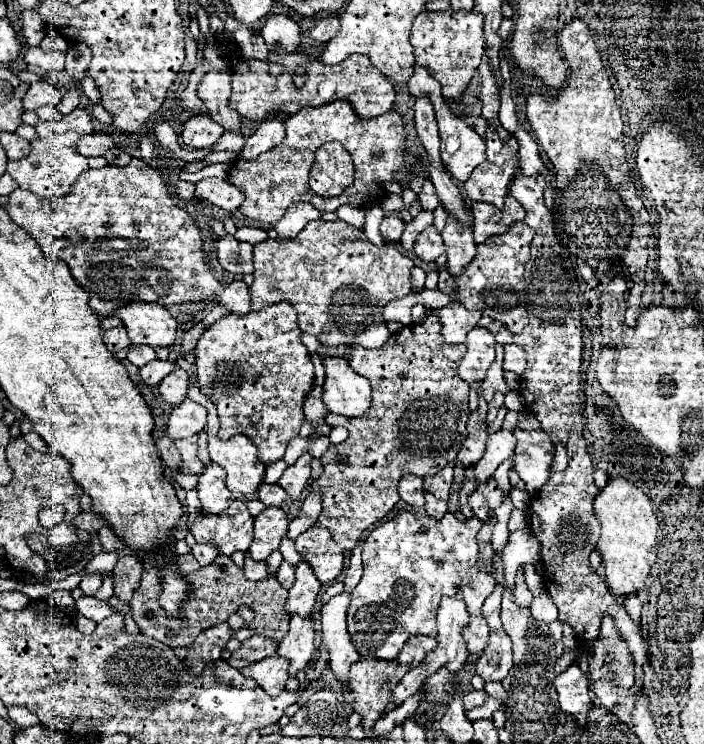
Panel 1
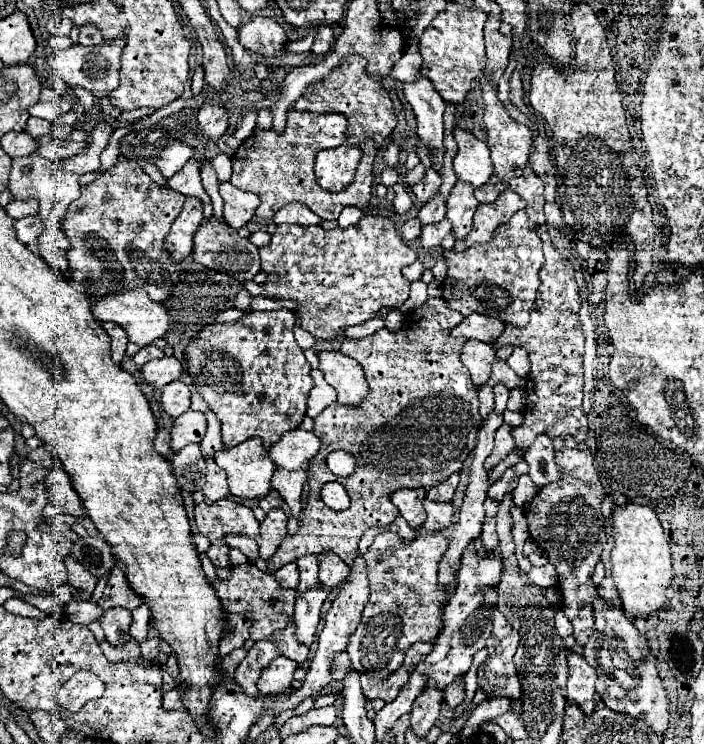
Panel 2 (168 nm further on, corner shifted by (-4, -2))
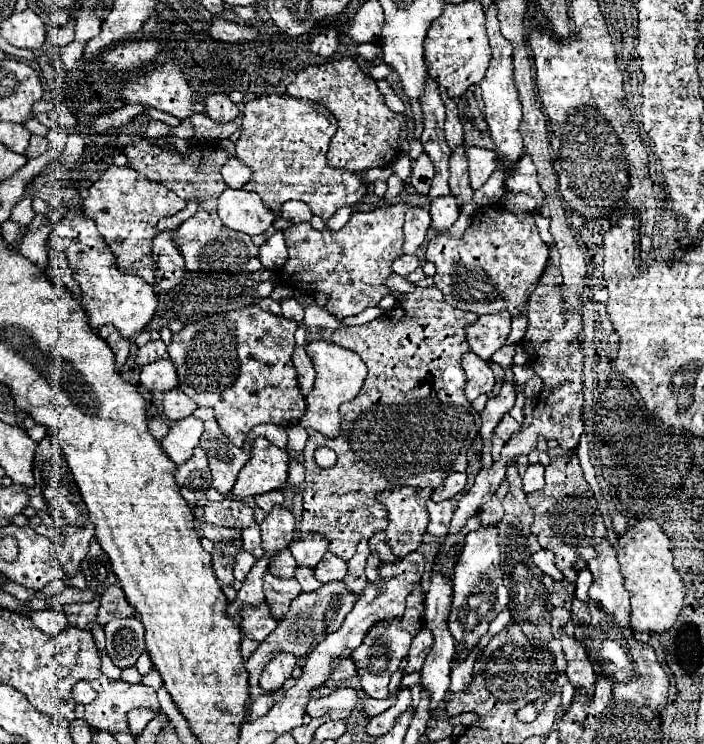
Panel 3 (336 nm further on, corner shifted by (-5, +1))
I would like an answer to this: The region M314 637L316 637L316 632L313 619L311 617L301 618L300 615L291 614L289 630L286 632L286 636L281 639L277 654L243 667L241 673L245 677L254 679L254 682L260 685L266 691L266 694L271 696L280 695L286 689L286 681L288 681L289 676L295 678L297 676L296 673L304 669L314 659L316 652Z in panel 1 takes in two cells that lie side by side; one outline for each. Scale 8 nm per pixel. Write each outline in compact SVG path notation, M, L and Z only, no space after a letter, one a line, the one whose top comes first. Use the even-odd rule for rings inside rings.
M291 614L289 630L277 648L277 654L288 659L289 676L295 678L296 673L314 659L314 637L316 632L313 619Z
M274 654L272 657L266 657L262 661L243 667L241 673L245 677L254 679L254 682L260 685L266 694L277 696L286 689L286 681L289 678L289 662L285 657Z

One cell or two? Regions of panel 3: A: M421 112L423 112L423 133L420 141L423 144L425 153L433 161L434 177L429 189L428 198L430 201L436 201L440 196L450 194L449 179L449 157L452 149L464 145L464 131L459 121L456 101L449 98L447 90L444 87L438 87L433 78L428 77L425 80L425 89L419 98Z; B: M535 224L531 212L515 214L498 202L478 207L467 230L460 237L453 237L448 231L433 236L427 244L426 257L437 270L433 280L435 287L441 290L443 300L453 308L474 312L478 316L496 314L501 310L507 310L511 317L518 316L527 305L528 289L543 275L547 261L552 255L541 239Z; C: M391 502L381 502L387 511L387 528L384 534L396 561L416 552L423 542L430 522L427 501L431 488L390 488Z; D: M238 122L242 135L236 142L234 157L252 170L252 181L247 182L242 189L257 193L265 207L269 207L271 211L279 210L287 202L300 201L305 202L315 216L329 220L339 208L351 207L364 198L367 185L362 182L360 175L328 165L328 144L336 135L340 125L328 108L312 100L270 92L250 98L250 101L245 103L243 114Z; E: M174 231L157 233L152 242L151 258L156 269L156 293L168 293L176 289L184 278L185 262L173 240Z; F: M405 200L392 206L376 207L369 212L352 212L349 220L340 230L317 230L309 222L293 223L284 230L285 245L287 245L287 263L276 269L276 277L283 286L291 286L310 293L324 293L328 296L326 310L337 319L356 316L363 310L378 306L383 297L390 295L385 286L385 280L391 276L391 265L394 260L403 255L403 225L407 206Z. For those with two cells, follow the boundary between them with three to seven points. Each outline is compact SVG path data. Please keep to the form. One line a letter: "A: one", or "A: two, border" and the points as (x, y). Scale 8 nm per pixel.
A: two, border (438, 87), (438, 94), (445, 110), (443, 133), (446, 144), (451, 149)
B: one
C: one
D: one
E: one
F: one

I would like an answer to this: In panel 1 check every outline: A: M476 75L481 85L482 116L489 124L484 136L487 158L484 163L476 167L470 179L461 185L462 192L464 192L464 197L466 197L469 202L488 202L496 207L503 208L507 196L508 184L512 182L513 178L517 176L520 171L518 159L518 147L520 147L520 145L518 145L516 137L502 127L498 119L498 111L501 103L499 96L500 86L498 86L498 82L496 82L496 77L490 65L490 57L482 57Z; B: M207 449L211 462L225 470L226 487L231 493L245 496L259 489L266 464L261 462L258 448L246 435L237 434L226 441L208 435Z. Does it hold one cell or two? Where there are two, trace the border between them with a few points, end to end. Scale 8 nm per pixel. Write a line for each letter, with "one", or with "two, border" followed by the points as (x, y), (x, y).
A: two, border (489, 126), (504, 139), (511, 134)
B: one

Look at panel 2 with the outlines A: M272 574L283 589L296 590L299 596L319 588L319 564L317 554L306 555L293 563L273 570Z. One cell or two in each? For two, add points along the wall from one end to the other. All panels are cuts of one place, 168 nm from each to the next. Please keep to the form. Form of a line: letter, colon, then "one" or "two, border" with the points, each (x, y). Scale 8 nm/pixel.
A: two, border (296, 562), (295, 564), (298, 569), (296, 589)

